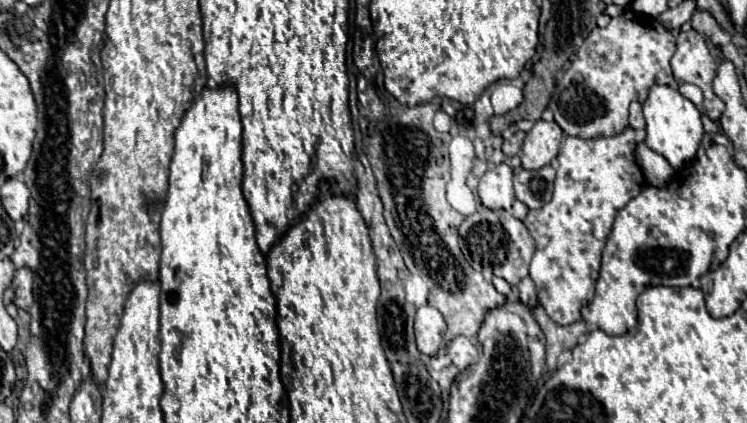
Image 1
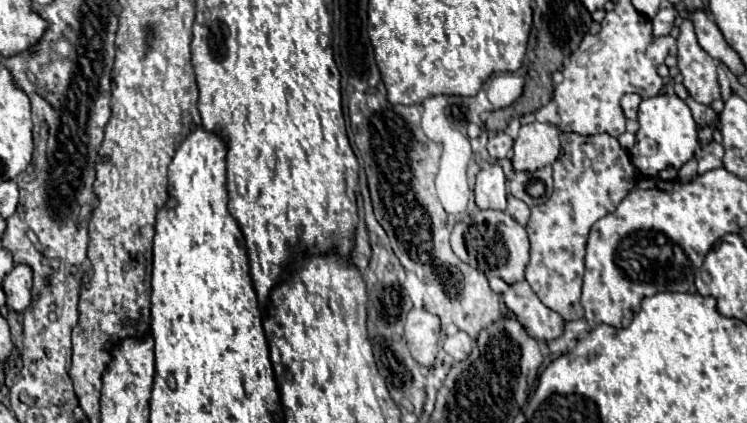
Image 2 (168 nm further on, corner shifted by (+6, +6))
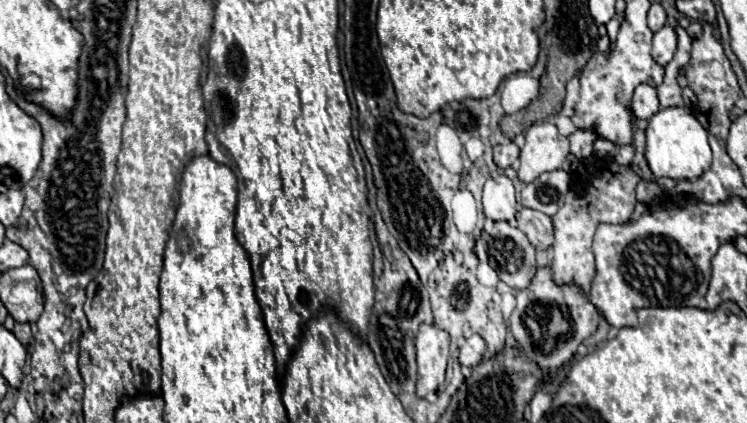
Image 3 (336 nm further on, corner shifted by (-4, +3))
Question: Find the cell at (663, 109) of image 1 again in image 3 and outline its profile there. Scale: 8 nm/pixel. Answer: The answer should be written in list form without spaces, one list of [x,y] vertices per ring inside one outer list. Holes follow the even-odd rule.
[[[662,108],[650,120],[646,128],[646,162],[656,178],[668,176],[674,180],[690,180],[700,178],[712,162],[712,150],[708,146],[708,132],[696,120],[690,108]]]

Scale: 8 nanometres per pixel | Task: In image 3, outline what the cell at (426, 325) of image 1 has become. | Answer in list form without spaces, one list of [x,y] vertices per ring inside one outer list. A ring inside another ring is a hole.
[[[420,324],[416,334],[416,360],[418,360],[418,396],[426,396],[444,382],[448,362],[450,336],[434,324]]]

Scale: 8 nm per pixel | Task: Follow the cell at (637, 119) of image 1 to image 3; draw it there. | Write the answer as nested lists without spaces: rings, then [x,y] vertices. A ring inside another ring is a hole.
[[[640,84],[634,90],[634,98],[632,98],[632,112],[634,112],[634,116],[642,118],[642,120],[648,120],[658,110],[660,110],[660,104],[658,104],[658,96],[656,96],[656,88],[652,88],[648,84]]]

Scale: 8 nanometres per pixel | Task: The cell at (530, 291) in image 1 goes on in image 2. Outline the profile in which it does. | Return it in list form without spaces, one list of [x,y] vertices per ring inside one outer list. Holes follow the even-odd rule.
[[[526,281],[510,285],[502,299],[532,339],[552,341],[564,333],[564,319],[540,301],[540,297],[532,291]]]

